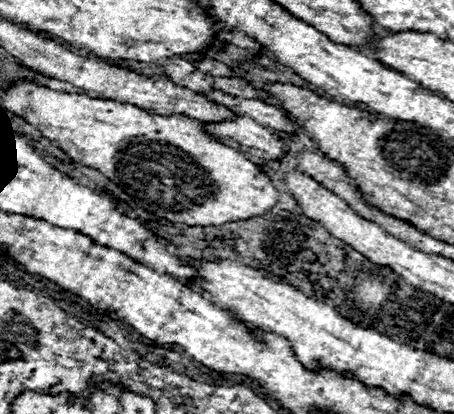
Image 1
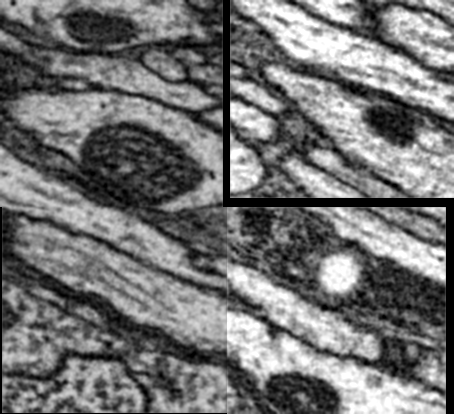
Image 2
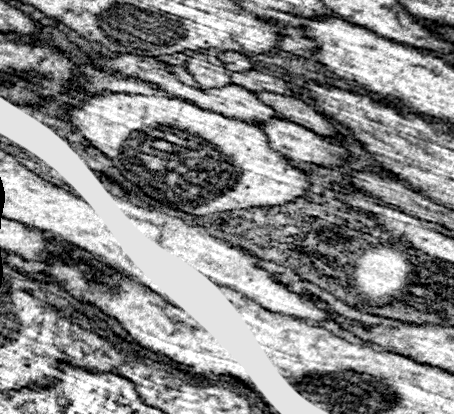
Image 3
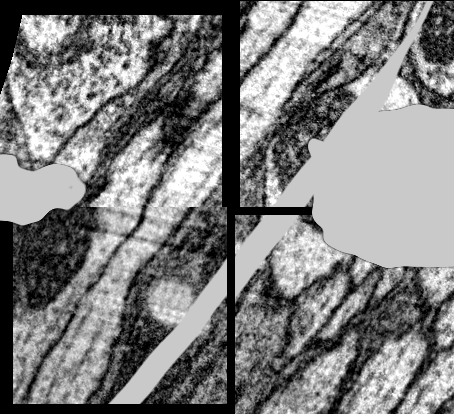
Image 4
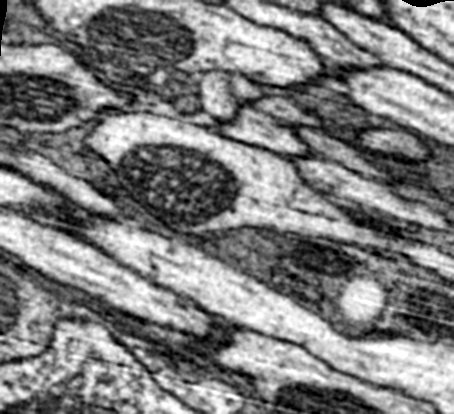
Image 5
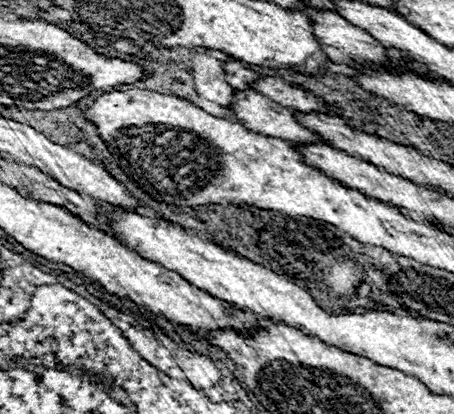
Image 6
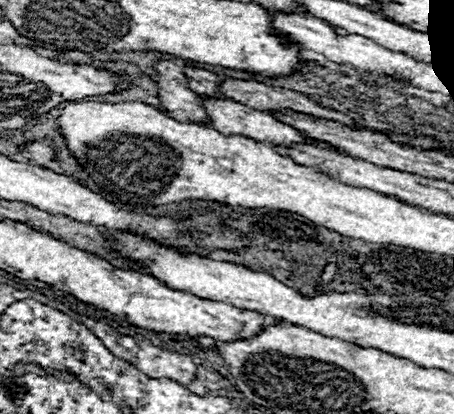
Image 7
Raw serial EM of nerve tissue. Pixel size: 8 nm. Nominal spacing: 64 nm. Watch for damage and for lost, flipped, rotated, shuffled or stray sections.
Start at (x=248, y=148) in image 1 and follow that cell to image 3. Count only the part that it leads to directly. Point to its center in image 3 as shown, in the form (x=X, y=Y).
(x=294, y=142)

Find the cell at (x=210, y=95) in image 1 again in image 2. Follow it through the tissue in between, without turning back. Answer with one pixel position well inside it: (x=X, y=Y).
(x=247, y=90)

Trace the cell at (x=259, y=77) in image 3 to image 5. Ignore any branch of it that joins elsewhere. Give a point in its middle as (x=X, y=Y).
(x=279, y=109)

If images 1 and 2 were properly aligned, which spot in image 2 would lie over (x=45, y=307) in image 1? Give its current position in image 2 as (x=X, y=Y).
(x=25, y=296)

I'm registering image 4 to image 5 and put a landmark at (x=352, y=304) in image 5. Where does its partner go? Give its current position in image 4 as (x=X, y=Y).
(x=168, y=290)

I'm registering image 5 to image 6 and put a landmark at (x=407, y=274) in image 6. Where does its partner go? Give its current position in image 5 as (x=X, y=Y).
(x=424, y=296)

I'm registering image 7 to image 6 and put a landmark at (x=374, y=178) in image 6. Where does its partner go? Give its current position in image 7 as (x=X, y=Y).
(x=335, y=162)

